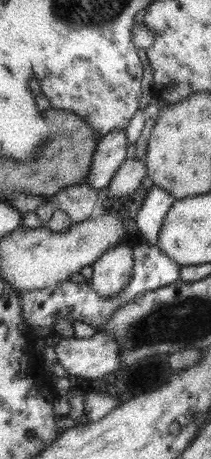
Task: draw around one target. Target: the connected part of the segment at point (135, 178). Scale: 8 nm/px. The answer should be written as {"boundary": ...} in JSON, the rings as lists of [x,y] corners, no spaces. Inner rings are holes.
{"boundary":[[[135,157],[125,160],[106,189],[101,190],[102,196],[117,197],[122,200],[129,195],[140,195],[141,181],[146,176],[145,161],[137,160]]]}

